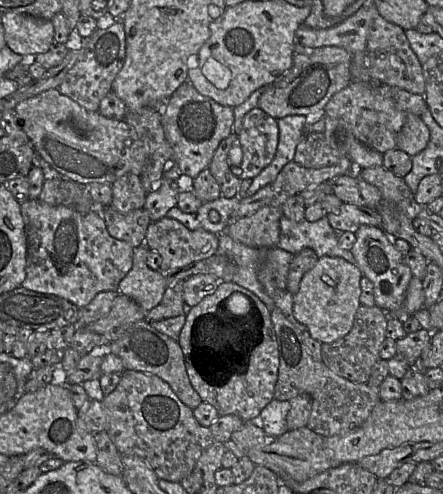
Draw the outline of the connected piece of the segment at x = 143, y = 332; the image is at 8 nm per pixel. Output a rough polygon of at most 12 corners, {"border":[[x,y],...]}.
{"border":[[145,319],[110,352],[160,377],[192,410],[202,402],[178,341]]}

